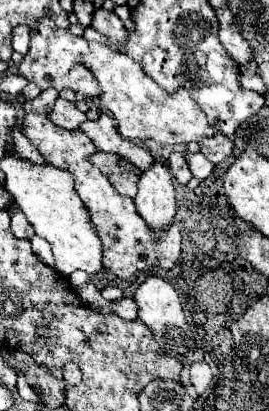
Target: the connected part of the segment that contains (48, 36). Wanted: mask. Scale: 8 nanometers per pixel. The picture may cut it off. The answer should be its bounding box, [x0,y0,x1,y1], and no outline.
[19,18,99,98]

